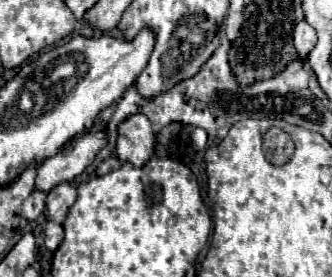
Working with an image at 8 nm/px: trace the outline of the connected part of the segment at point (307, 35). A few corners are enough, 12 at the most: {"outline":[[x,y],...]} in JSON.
{"outline":[[306,21],[294,27],[294,47],[306,59],[316,45],[316,31]]}

